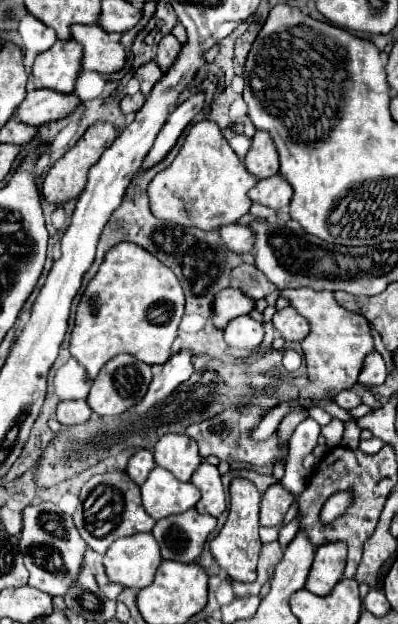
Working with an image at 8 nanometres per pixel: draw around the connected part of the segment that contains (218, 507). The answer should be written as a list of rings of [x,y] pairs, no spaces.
[[[201,463],[197,467],[197,471],[191,477],[191,483],[201,491],[201,499],[195,505],[195,509],[199,513],[209,513],[213,517],[219,517],[227,503],[225,503],[225,493],[223,493],[223,485],[221,485],[221,475],[217,471],[215,465],[209,463]]]

